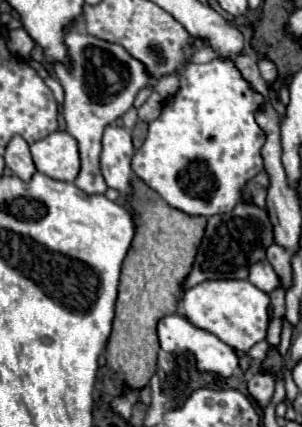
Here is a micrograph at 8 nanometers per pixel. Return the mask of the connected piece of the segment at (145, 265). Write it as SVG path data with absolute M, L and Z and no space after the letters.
M136 180L132 188L134 188L134 194L130 204L132 208L138 208L136 216L152 216L152 218L142 224L138 224L138 218L136 218L136 226L138 226L138 234L134 238L136 244L132 244L122 264L122 276L120 276L118 300L116 300L116 318L114 318L112 334L108 338L106 352L104 352L106 368L110 370L112 378L98 378L96 382L96 388L102 390L102 394L108 394L112 398L120 398L128 390L146 388L150 378L154 376L158 350L160 350L156 324L160 318L176 312L182 286L192 270L198 246L204 236L204 226L206 226L206 218L188 216L168 206L160 198L160 194L150 190L142 180Z

